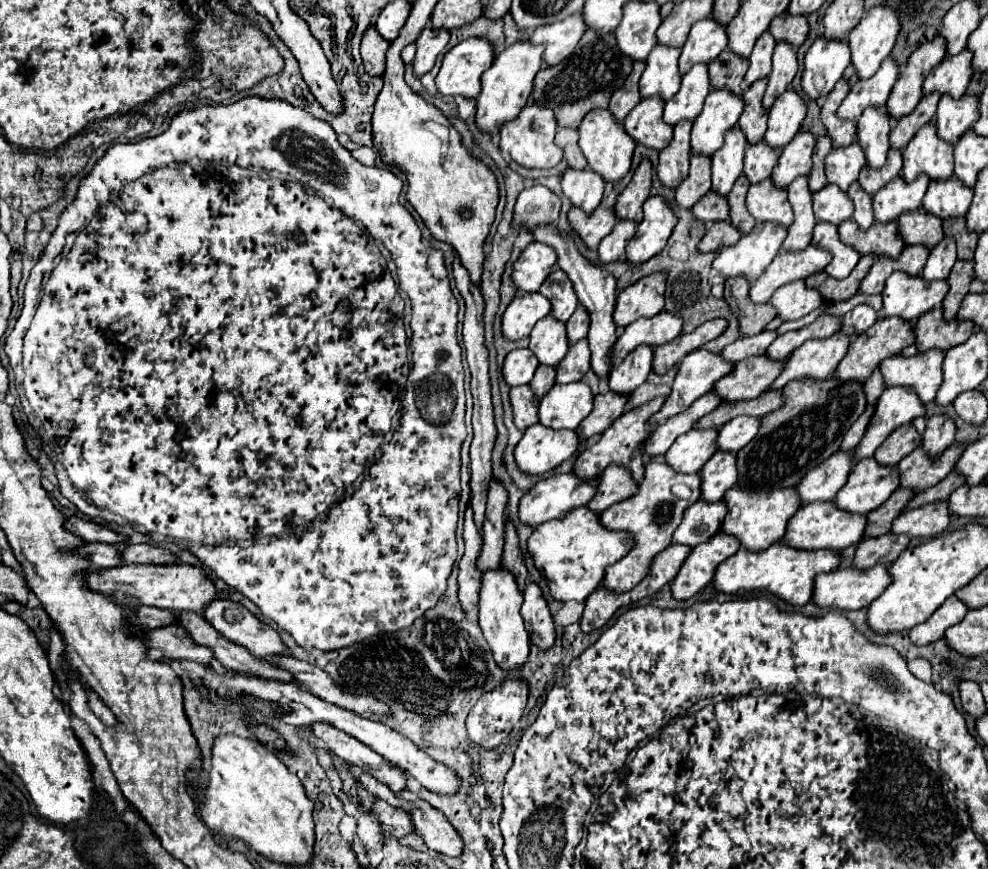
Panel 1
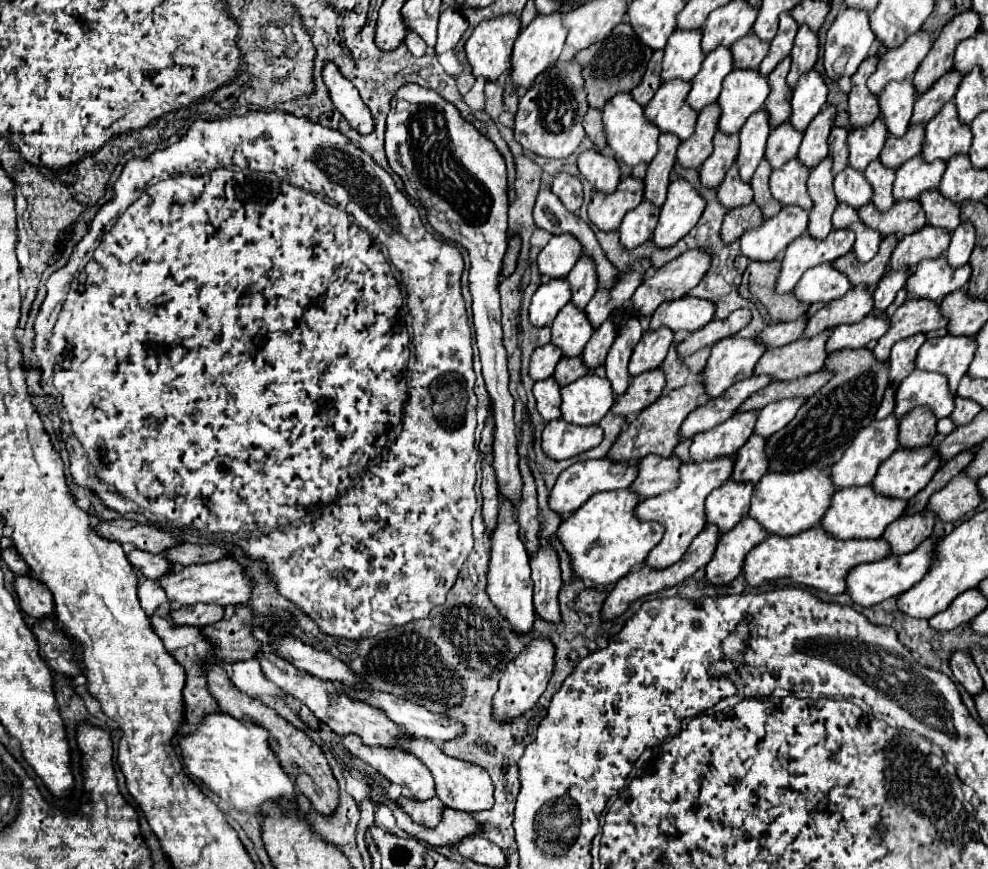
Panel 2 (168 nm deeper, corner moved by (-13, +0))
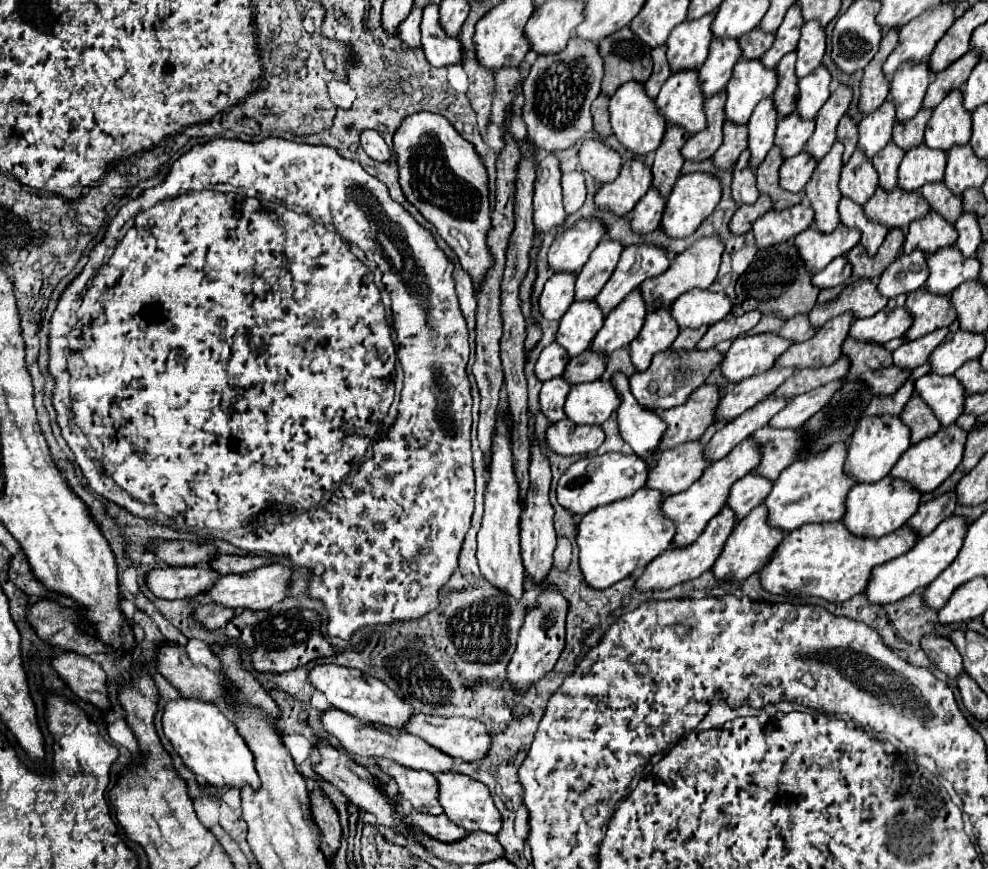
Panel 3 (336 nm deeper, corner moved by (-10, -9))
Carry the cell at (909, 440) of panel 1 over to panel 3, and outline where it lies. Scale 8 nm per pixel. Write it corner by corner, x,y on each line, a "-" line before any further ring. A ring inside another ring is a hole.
916,392
908,400
906,408
902,410
900,420
912,430
912,442
920,442
920,440
932,436
934,432
938,432
938,428
940,428
940,422
934,416
932,408
926,406
924,400

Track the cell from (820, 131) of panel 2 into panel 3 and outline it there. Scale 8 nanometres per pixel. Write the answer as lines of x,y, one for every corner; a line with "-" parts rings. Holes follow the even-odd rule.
840,84
838,90
826,100
822,110
816,116
816,130
806,144
806,152
810,152
816,160
822,160
836,140
836,126
840,118
846,114
852,102
852,88

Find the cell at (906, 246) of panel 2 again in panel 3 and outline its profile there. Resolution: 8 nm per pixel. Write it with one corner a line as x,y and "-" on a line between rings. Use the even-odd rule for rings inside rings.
930,210
922,220
916,220
910,224
906,242
904,242
904,252
912,252
916,248
922,248
926,254
934,254
936,250
954,244
958,232
954,224
942,220
938,212

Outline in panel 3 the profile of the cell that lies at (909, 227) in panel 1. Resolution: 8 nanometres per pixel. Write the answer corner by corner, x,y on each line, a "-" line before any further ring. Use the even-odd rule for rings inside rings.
944,182
926,184
920,188
920,192
930,204
930,208
940,212
948,222
956,222
962,214
962,196
954,196

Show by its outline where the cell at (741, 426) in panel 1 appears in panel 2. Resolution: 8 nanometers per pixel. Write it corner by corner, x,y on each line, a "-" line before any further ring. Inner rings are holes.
781,399
779,403
771,403
765,405
763,409
757,411
757,423
753,433
761,435
761,437
769,437
773,433
777,433
779,429
783,429
789,419
795,417
797,409
803,405
805,399

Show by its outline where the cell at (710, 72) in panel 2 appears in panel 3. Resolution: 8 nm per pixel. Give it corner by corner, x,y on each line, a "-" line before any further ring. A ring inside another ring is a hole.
712,40
710,54
700,68
700,86
706,98
726,88
734,64
742,58
740,44
736,40

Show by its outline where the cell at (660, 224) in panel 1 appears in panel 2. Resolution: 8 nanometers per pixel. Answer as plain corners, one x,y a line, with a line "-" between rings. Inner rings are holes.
673,181
667,191
667,201
661,207
659,223
653,231
651,241
655,247
673,247
697,225
703,209
705,201
687,181

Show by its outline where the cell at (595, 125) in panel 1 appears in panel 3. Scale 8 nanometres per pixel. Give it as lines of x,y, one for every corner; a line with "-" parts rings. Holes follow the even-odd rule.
626,82
616,90
616,94
610,98
610,122
616,138
638,156
656,150
666,132
666,120
662,120
662,114
658,108
654,108
654,98
646,96
642,82

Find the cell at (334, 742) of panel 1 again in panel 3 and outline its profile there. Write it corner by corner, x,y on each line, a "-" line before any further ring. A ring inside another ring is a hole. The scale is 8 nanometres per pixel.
380,758
378,764
388,776
396,778
398,794
410,800
418,812
426,812
434,816
444,812
438,802
438,780
434,774
424,770
412,770
412,768
394,764
392,760
386,760
386,758

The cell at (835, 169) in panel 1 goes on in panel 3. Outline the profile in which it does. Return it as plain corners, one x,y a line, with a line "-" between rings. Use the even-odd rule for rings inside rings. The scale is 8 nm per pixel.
888,98
882,108
874,110
870,116
864,116
864,120
858,124
858,148
862,148
868,158
878,154
890,142
894,122
894,100

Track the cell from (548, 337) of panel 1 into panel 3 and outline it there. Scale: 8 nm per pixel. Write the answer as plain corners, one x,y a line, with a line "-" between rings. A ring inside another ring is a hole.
596,300
574,302
562,316
556,342
562,344
570,356
582,354
604,324
604,312

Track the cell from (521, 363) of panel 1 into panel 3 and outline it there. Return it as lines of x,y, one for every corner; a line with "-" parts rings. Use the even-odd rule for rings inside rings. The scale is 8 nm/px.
552,342
542,350
542,354
540,354
538,362
536,362
536,368
534,368
536,376
542,382
546,382
550,378
556,378
556,376
562,376
568,360
570,360
568,352
558,342

